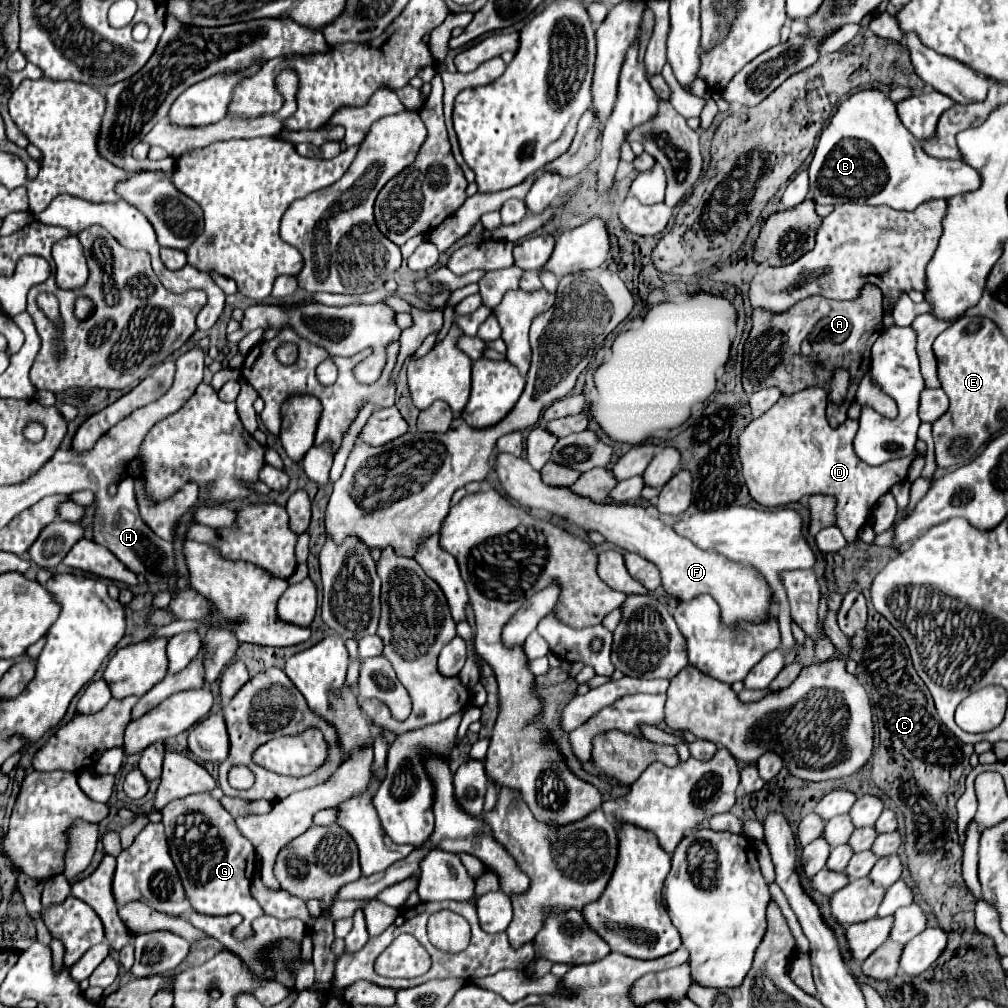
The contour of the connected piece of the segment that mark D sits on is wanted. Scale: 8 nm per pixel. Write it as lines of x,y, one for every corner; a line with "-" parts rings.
813,386
805,388
793,396
781,396
779,402
769,408
765,414
755,418
739,436
739,460
743,468
743,478
749,488
751,498
765,508
779,508
791,502
799,502
803,496
811,494
827,494
835,498
835,526
841,530
849,544
855,542
859,530
871,518
879,496
891,490
893,484
903,482
908,476
908,469
915,458
922,457
917,450
907,457
889,460
879,466
869,466
857,458
853,452
853,436
857,432
857,420
845,420
839,428
831,428
825,418
827,408
827,392
825,388

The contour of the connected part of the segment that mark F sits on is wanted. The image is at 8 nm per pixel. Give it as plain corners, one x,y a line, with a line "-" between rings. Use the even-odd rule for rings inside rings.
497,454
495,456
495,476
503,490
523,508
541,510
551,516
559,516
569,520
571,524
589,530
601,532
609,542
621,546
627,552
635,552
645,560
653,562
661,572
661,586
667,596
687,602
701,594
713,596
721,608
721,622
725,626
735,626
739,622
759,622
763,624
769,620
773,610
773,590
767,584
765,576
757,572
757,568
741,562
727,560
719,552
703,550
695,546
691,540
675,534
675,530
659,518
653,518
645,512
643,506
637,504
593,504
583,496
575,496
569,488
555,488
547,486
541,480
537,470
531,470
527,460
511,456
511,454

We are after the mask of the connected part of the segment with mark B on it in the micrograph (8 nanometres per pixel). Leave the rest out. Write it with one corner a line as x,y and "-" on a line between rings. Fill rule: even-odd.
861,90
849,96
827,128
809,164
809,194
817,204
839,206
847,202
889,206
895,210
915,210
933,198
951,198
955,194
977,190
979,174
961,160
939,160
925,154
921,142
901,124
895,104
879,90

